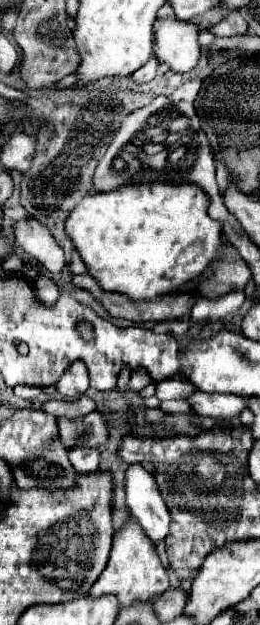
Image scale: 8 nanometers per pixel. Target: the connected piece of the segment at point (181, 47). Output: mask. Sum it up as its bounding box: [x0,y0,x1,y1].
[154,19,202,71]

